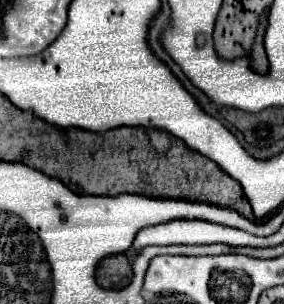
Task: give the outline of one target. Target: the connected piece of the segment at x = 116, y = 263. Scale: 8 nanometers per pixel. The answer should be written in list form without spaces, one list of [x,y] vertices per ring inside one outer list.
[[[124,254],[108,256],[98,264],[96,280],[102,288],[124,288],[132,278],[132,264]]]

